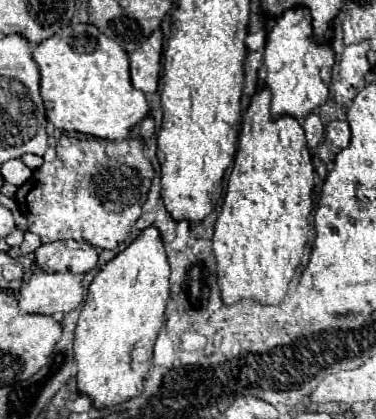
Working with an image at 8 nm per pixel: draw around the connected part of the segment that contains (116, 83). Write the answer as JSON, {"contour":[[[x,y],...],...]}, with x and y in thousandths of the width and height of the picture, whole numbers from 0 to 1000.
{"contour":[[[231,55],[194,60],[189,84],[141,84],[88,122],[109,160],[109,232],[130,255],[130,284],[152,308],[210,313],[263,332],[332,332],[343,303],[370,294],[396,251],[386,222],[348,203],[343,136],[311,98]]]}

